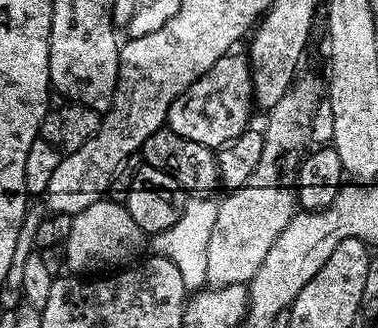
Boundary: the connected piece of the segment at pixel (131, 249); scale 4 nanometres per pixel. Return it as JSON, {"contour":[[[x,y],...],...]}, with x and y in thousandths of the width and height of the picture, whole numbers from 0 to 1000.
{"contour":[[[267,610],[190,655],[185,720],[172,732],[164,762],[167,771],[180,771],[180,811],[190,820],[183,826],[222,841],[235,829],[286,829],[320,805],[347,802],[384,771],[381,750],[386,762],[384,707],[365,695],[354,659],[344,659],[336,625],[325,616]]]}

